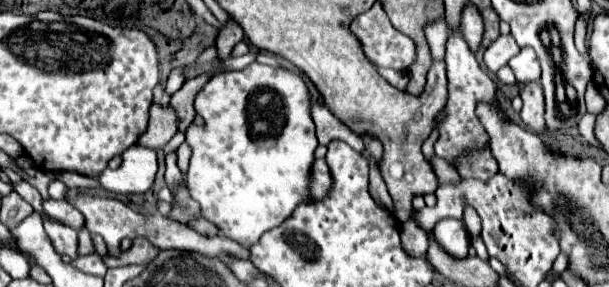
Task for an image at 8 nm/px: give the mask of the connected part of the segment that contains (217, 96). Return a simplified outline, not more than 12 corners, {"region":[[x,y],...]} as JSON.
{"region":[[299,74],[211,76],[185,142],[203,218],[251,246],[309,200]]}

